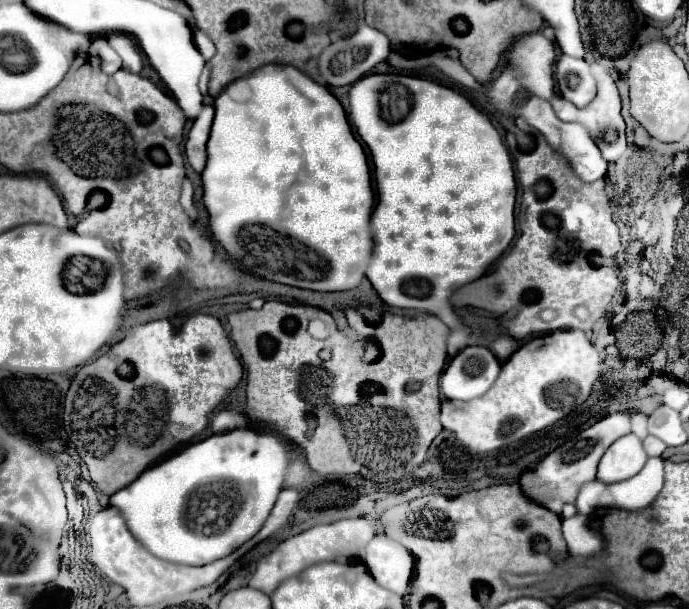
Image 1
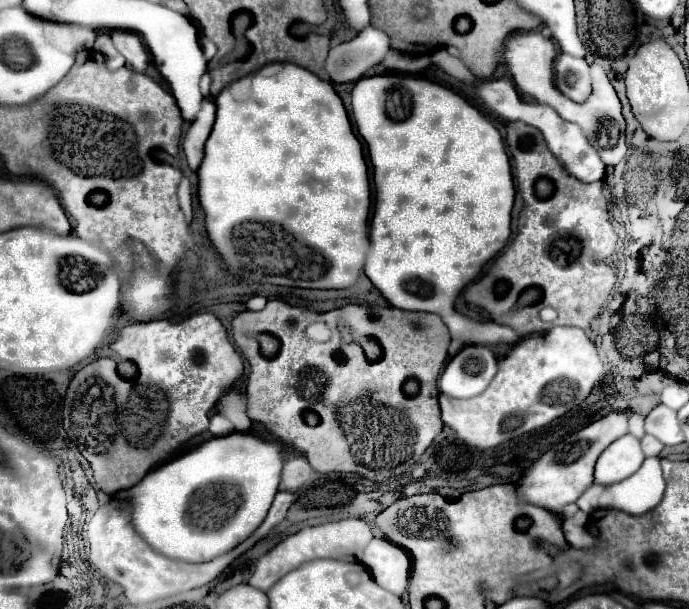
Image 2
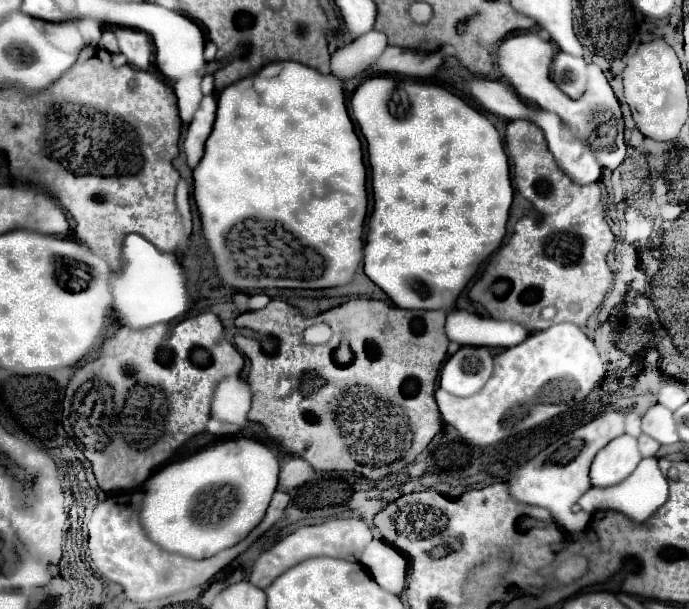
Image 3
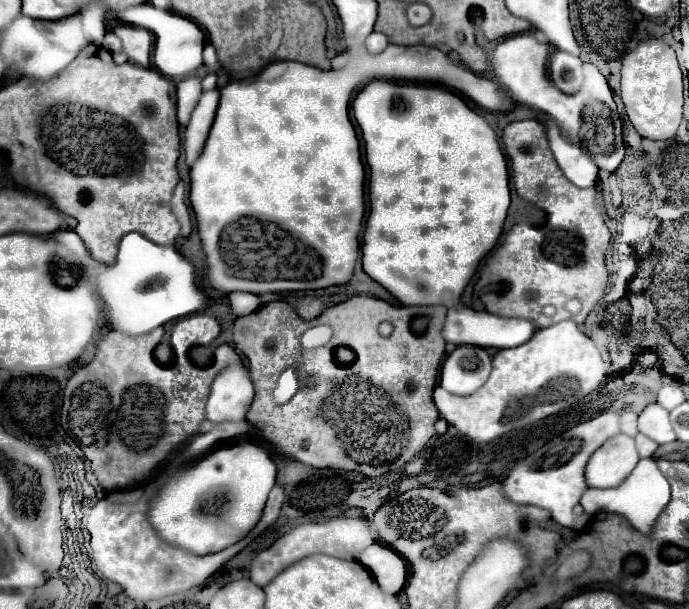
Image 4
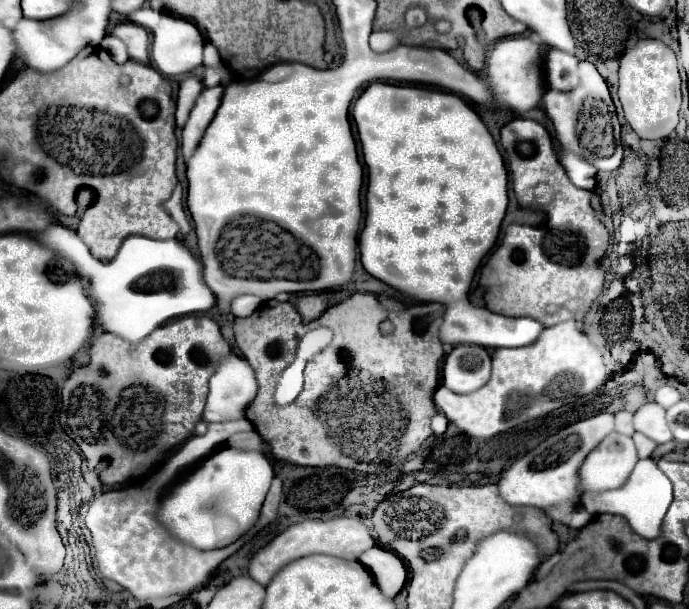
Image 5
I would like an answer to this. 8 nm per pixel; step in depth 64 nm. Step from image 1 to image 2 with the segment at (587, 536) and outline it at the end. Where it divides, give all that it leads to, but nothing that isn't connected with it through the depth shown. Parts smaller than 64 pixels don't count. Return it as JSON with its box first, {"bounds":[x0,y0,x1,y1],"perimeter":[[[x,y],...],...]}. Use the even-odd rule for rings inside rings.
{"bounds":[564,524,594,548],"perimeter":[[[564,524],[564,536],[570,546],[574,548],[590,548],[594,544],[594,538],[588,534],[586,528],[574,526],[574,524]]]}

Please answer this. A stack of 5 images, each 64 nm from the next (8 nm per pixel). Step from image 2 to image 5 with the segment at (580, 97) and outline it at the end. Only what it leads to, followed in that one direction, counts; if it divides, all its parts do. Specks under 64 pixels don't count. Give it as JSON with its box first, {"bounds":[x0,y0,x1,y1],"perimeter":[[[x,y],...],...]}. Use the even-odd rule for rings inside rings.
{"bounds":[546,50,578,92],"perimeter":[[[548,50],[546,54],[546,84],[552,90],[568,92],[578,86],[578,58],[562,50]]]}

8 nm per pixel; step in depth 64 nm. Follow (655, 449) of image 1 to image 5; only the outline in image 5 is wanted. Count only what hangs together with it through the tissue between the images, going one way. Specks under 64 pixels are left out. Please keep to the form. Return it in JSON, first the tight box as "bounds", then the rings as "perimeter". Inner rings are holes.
{"bounds":[632,432,656,458],"perimeter":[[[636,432],[632,438],[634,438],[634,442],[636,442],[638,456],[640,456],[640,458],[650,458],[652,452],[654,452],[654,448],[656,448],[656,442],[650,440],[650,438],[646,438],[646,436],[640,434],[640,432]]]}

